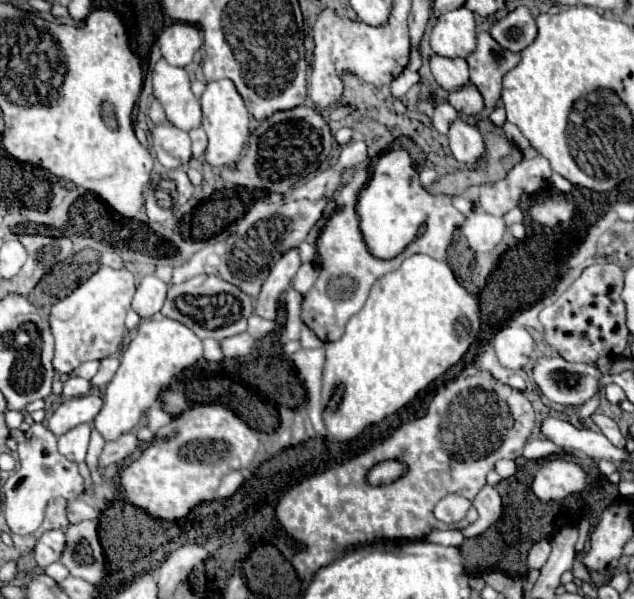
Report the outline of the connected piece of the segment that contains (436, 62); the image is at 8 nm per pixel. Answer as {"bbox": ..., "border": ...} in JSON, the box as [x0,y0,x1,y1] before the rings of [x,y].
{"bbox":[431,55,469,91],"border":[[[431,55],[431,73],[439,87],[445,91],[457,91],[457,87],[463,87],[469,81],[469,69],[465,59],[455,57],[441,57],[441,55]]]}

